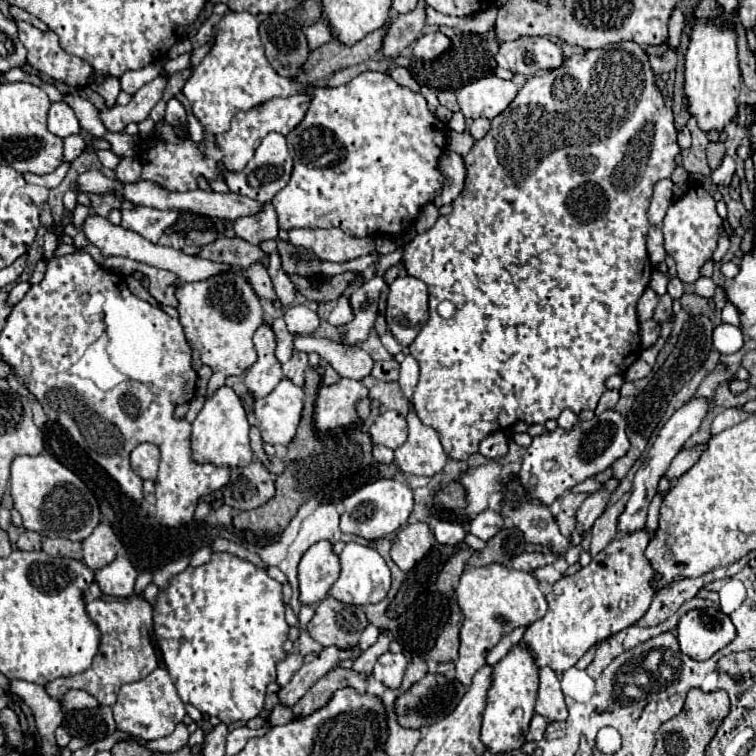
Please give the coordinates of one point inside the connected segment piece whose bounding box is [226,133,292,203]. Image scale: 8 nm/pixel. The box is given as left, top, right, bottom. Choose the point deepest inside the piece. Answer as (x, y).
(268, 171)

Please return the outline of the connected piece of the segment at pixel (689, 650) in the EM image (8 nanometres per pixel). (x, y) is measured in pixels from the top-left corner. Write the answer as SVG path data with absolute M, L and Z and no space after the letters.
M692 609L678 623L680 651L696 661L710 659L736 639L736 627L720 609Z

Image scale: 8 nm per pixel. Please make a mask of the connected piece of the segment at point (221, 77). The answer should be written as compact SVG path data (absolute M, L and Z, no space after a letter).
M230 11L216 23L216 33L214 33L214 39L210 41L210 51L202 59L202 63L192 71L190 79L184 83L182 93L190 101L192 113L202 123L202 127L210 135L216 137L216 135L226 133L226 129L230 129L230 121L236 113L250 111L256 101L268 101L268 99L274 99L274 97L290 97L294 93L304 91L304 87L306 85L300 85L300 83L296 83L292 79L286 79L286 77L280 77L272 69L272 65L266 61L264 45L262 45L260 35L258 35L258 21L254 19L254 15L250 15L250 13L232 13Z

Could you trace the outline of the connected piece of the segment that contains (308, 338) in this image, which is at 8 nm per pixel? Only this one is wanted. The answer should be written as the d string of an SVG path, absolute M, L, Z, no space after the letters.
M296 335L294 347L296 351L304 351L304 353L316 351L342 377L364 379L366 375L370 375L374 367L374 359L366 351L362 351L360 347L346 347L338 341L316 339L312 335L304 335L304 337Z

